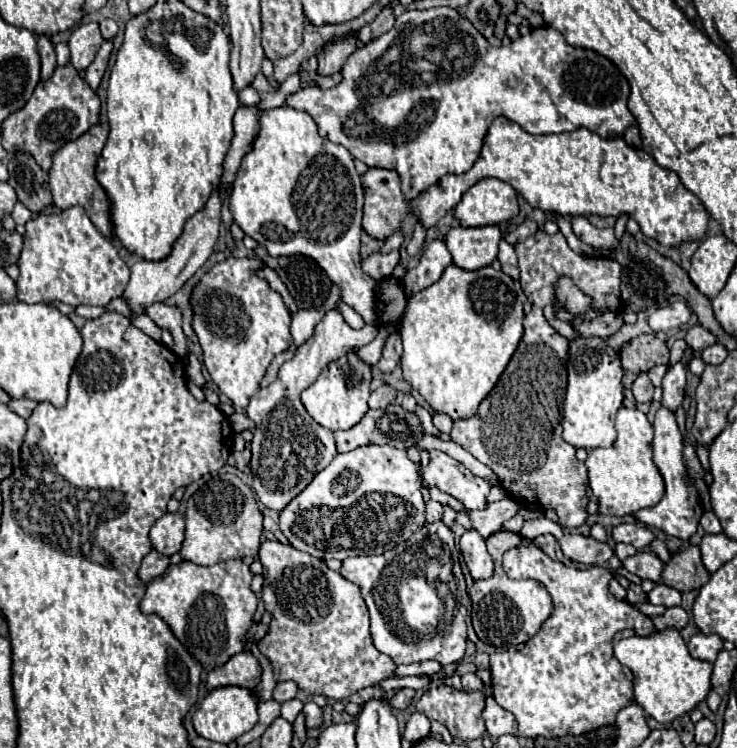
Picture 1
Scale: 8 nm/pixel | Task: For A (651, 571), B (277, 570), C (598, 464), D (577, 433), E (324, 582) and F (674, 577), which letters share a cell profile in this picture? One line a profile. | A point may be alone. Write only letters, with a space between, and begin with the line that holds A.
A
B E
C
D
F

